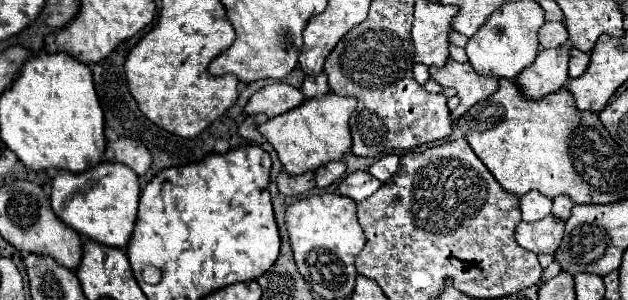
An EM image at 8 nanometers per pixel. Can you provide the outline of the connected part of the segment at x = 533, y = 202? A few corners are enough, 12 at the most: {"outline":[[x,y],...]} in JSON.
{"outline":[[530,191],[520,197],[522,221],[550,215],[552,199]]}

